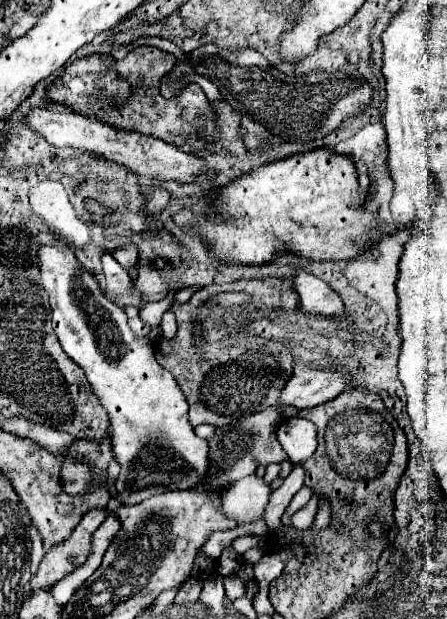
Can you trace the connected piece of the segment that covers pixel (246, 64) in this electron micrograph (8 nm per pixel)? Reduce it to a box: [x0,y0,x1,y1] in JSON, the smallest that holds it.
[189,43,373,143]

